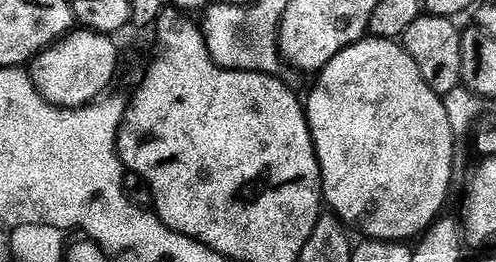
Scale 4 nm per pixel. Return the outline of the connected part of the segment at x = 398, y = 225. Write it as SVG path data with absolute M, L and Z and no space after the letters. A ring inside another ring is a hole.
M367 37L360 43L353 43L351 47L345 47L344 50L341 51L340 54L329 63L329 65L327 65L327 67L322 68L317 79L318 84L315 85L314 92L310 95L310 100L305 100L304 110L306 112L306 122L310 125L310 136L314 138L314 152L318 155L318 170L320 172L320 178L322 177L322 191L326 194L327 205L331 207L329 210L333 212L333 214L337 216L347 228L353 229L353 227L359 227L359 229L366 234L363 236L369 237L370 239L381 239L383 241L410 241L410 238L412 238L414 234L417 236L419 233L425 232L427 228L429 228L431 224L443 214L442 206L446 203L446 194L450 191L450 178L454 175L454 142L456 142L456 136L452 126L449 125L448 113L445 112L443 96L439 93L437 95L437 93L426 84L427 76L420 70L420 68L418 68L416 61L412 61L412 57L406 52L405 47L388 39Z

